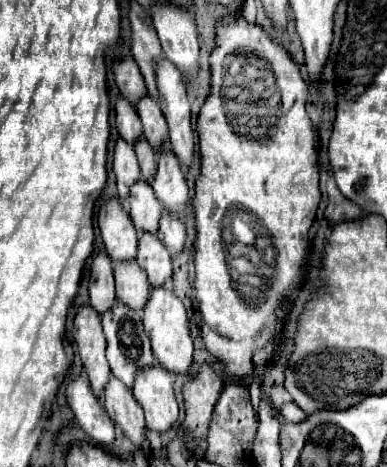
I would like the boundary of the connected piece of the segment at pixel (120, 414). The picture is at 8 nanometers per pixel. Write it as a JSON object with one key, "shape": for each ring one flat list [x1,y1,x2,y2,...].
{"shape":[[114,375,104,387,104,409,108,411,110,419,120,427,120,431,126,437,130,437,136,445,142,445,142,441,146,441,144,437,146,423,142,407,138,407,132,389,126,387,120,379,114,379]]}

